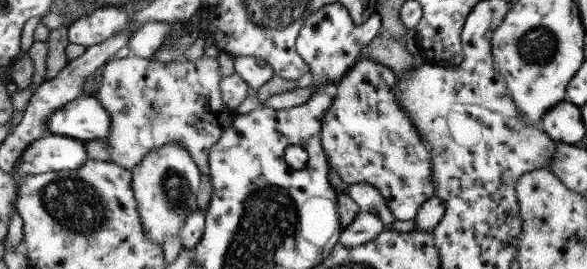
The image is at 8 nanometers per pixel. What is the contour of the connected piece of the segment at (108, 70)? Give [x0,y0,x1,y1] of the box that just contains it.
[97,55,238,176]

